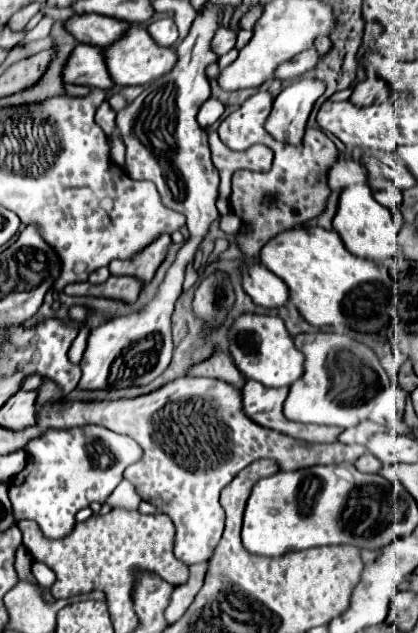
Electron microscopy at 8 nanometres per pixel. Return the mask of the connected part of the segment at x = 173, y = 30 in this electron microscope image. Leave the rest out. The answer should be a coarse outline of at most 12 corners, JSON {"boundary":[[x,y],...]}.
{"boundary":[[173,18],[149,24],[151,38],[159,46],[173,46],[179,38]]}

